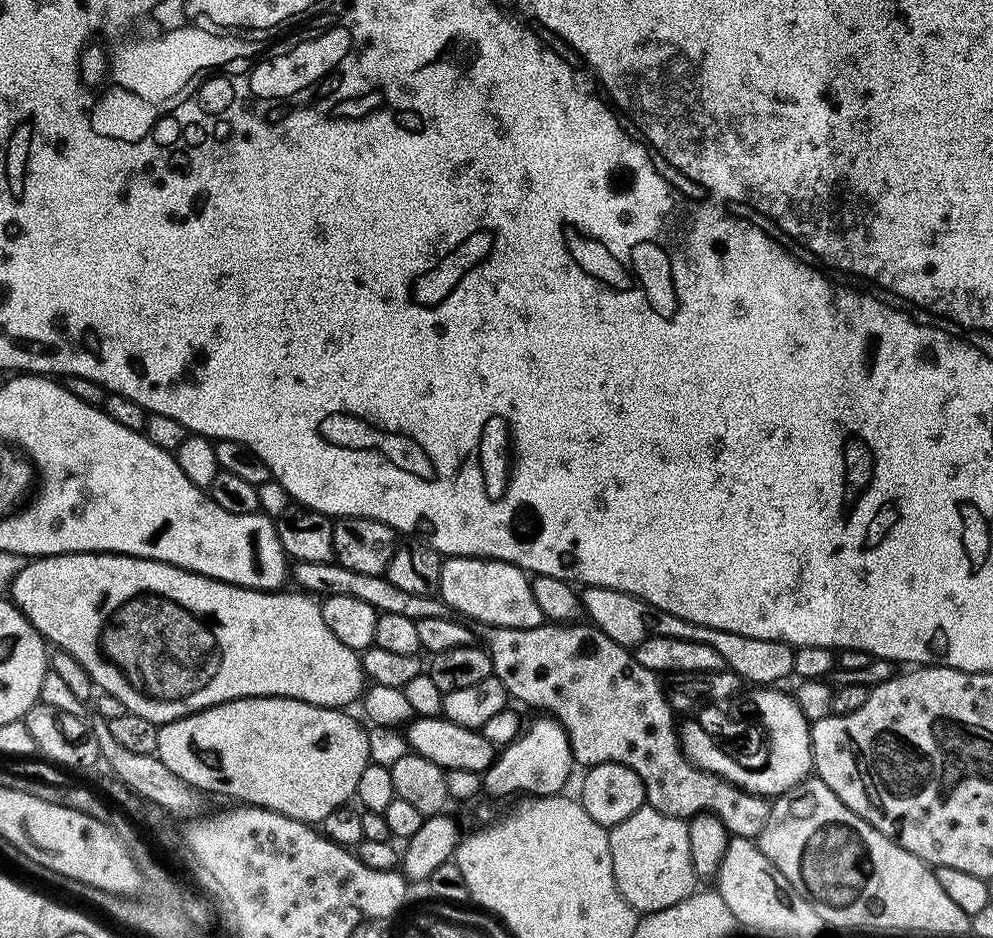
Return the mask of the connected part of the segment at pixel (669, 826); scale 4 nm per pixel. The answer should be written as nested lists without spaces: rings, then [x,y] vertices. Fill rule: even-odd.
[[[645,804],[625,822],[609,829],[615,884],[623,898],[640,914],[657,912],[691,896],[698,883],[690,858],[688,822],[662,814]]]

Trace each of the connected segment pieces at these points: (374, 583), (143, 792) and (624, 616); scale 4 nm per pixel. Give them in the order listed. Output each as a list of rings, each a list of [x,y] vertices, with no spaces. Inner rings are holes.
[[[332,560],[326,562],[296,562],[290,568],[291,579],[296,579],[295,587],[311,594],[316,598],[346,594],[346,598],[358,598],[374,606],[376,613],[403,614],[411,620],[422,618],[446,618],[453,615],[450,605],[436,596],[423,596],[422,594],[409,594],[406,590],[398,590],[394,582],[390,582],[387,575],[357,574],[354,570],[346,570],[346,566]]]
[[[96,712],[92,716],[89,715],[89,724],[91,733],[94,738],[98,738],[98,750],[102,757],[103,763],[108,763],[108,768],[113,772],[115,779],[119,783],[124,784],[131,792],[149,800],[151,804],[155,804],[161,812],[171,816],[184,816],[183,818],[195,818],[205,811],[204,800],[199,788],[191,788],[182,778],[178,778],[178,774],[174,774],[174,770],[166,770],[166,766],[160,760],[159,756],[153,754],[151,756],[139,756],[133,754],[131,750],[126,750],[126,746],[118,746],[118,742],[114,742],[114,738],[108,729],[109,719]]]
[[[585,587],[580,592],[580,601],[584,604],[584,616],[606,638],[618,642],[623,648],[635,650],[646,638],[661,636],[662,638],[682,638],[690,642],[702,642],[702,646],[710,646],[722,654],[725,665],[734,674],[740,676],[741,681],[752,686],[776,686],[779,680],[789,679],[794,670],[793,645],[781,640],[770,638],[746,638],[746,634],[734,634],[730,630],[714,630],[710,626],[702,626],[694,622],[686,622],[678,618],[678,614],[659,612],[650,602],[637,596],[626,594],[622,590],[609,588]]]

